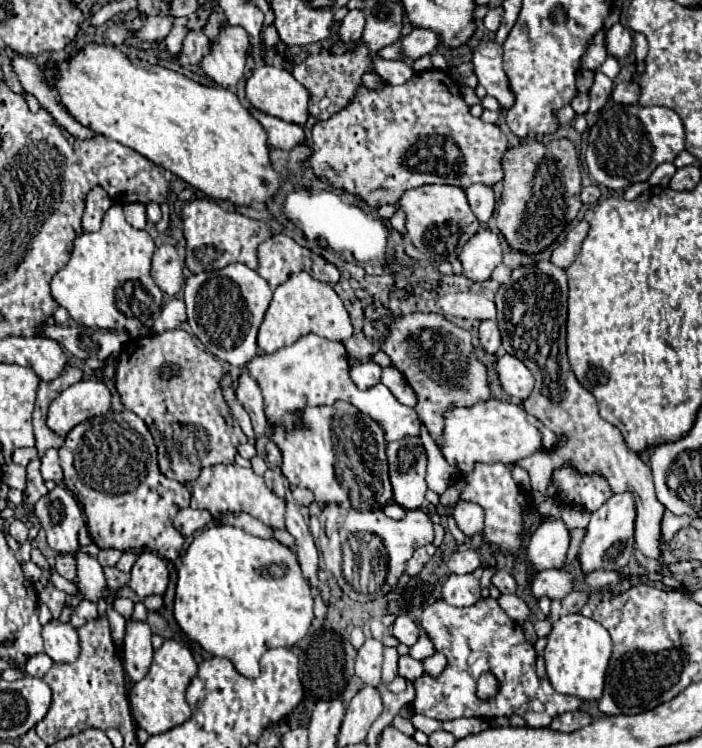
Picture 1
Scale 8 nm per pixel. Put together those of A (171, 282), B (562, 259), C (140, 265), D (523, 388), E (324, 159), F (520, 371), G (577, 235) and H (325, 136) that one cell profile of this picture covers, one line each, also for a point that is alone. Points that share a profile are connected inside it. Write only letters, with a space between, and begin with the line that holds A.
A
B G
C
D F
E H

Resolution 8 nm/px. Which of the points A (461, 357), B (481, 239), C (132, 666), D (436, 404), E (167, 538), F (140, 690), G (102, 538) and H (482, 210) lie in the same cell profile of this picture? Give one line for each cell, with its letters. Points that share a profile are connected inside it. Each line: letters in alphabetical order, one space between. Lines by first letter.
A D
B
C
E G
F
H

